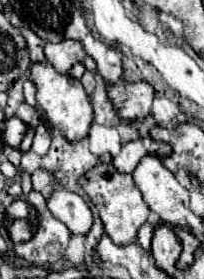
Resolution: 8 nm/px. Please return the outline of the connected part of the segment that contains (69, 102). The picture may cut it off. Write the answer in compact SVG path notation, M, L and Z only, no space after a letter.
M47 61L31 63L31 67L29 67L29 79L37 87L37 105L47 115L47 121L55 129L59 129L61 133L65 133L65 137L69 141L83 139L89 133L89 127L93 123L93 107L91 107L91 99L85 93L81 81L75 79L75 77L71 77L71 75L59 75L55 71L55 67L51 67L51 63L47 63Z

